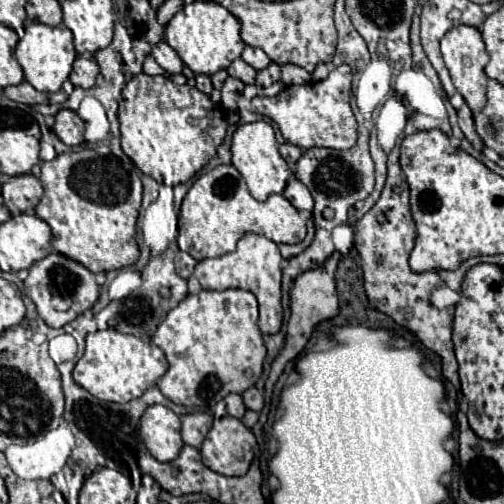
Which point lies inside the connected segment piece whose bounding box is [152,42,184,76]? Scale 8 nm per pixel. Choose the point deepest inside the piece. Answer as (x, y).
(170, 61)

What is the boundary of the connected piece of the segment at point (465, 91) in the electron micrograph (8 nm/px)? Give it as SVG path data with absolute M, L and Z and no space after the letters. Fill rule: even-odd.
M456 26L444 34L444 38L440 40L440 46L442 46L442 56L444 56L446 68L452 76L456 90L464 96L468 108L474 114L480 112L486 104L486 82L488 82L488 78L484 74L484 66L490 60L490 56L484 50L484 42L482 42L480 32L476 28L470 28L470 26Z

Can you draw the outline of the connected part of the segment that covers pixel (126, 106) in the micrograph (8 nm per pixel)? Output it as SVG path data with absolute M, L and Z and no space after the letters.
M134 76L120 96L118 120L124 154L158 184L176 186L188 182L212 158L218 156L228 130L228 114L196 86L178 84L166 76Z

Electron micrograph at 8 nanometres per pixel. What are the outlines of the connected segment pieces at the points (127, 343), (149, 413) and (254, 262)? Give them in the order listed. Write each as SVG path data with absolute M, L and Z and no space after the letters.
M98 330L86 336L84 356L74 366L74 380L98 400L106 402L130 402L140 398L148 388L156 386L158 378L168 370L164 352L132 334L120 334L118 330Z
M148 406L140 420L140 438L150 454L160 462L170 462L180 454L180 418L166 406Z
M244 234L238 242L238 248L230 254L218 256L218 258L204 258L198 262L194 276L202 284L204 290L228 290L228 288L240 288L248 290L258 298L260 304L260 320L258 326L262 334L276 334L282 326L282 304L280 304L280 250L278 246L260 234Z

